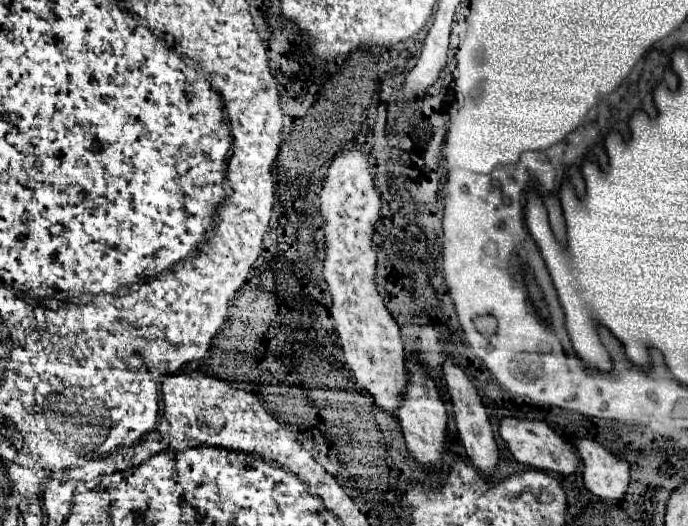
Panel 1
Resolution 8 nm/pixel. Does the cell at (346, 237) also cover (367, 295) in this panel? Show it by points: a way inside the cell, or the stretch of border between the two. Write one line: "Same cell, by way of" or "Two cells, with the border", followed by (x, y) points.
Same cell, by way of (365, 291)

